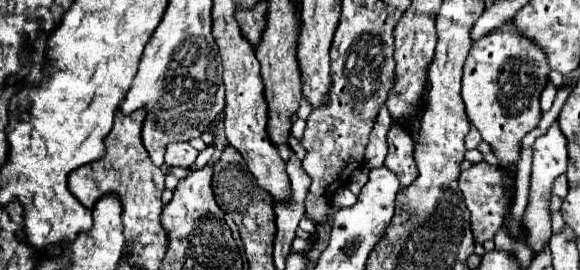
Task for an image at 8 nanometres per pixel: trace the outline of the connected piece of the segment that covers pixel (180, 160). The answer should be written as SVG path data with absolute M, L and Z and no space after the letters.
M174 142L174 144L168 144L166 148L166 162L170 162L170 166L188 168L196 162L196 156L198 156L198 150L194 150L188 142Z

